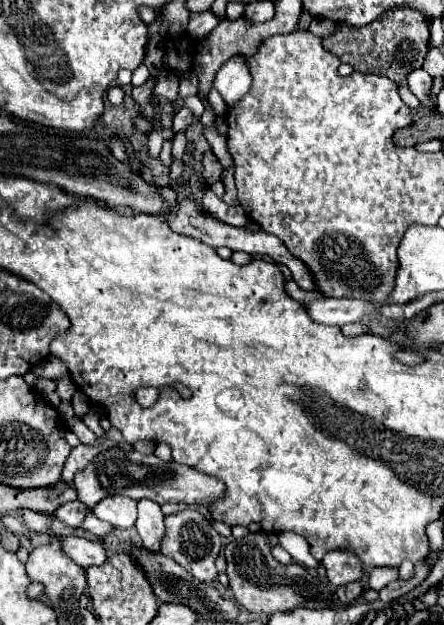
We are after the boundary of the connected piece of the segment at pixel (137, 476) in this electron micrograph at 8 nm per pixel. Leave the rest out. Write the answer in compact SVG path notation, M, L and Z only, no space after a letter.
M108 449L94 457L94 461L76 477L78 501L92 509L100 499L110 495L126 495L130 499L152 499L156 503L186 503L188 507L210 509L226 495L226 485L198 469L178 465L176 461L162 461L156 455L142 455L138 451Z

